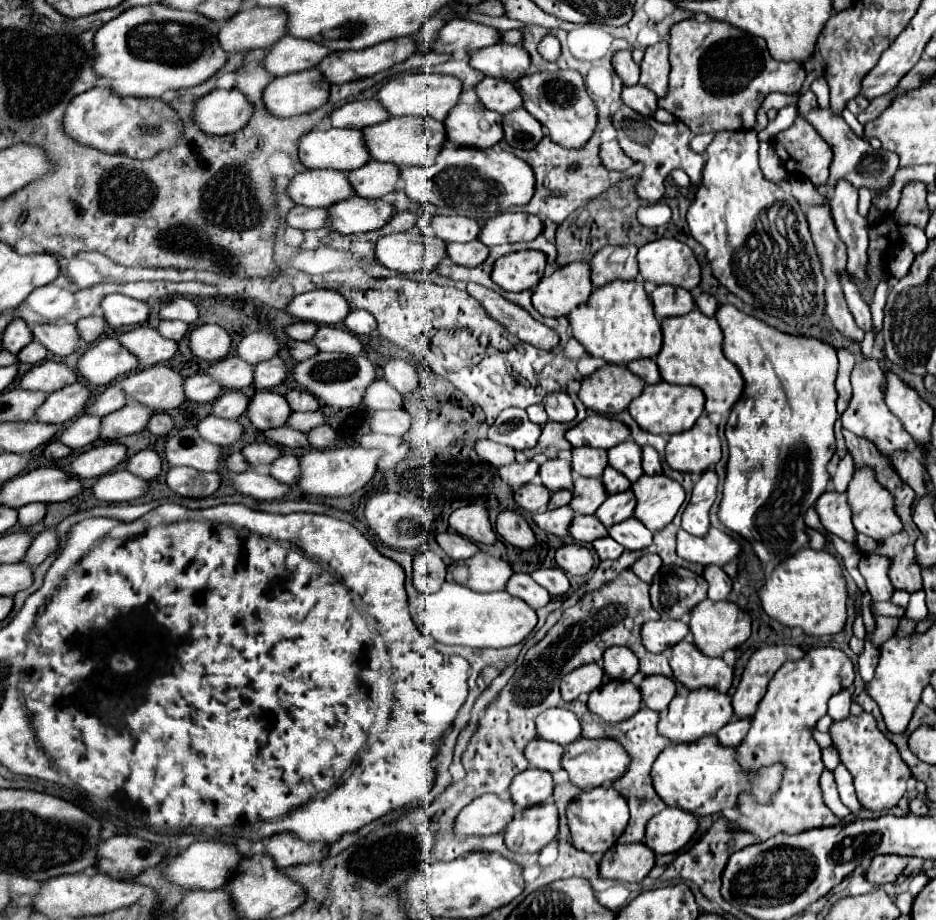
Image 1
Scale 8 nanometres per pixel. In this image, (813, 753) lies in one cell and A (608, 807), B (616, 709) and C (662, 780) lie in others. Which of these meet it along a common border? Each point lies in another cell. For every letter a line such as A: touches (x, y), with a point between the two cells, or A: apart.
A: apart
B: apart
C: touches (756, 770)

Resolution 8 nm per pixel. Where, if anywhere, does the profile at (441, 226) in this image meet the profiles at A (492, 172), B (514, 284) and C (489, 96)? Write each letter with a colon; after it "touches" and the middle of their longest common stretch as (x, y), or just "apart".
A: touches (464, 214)
B: apart
C: apart

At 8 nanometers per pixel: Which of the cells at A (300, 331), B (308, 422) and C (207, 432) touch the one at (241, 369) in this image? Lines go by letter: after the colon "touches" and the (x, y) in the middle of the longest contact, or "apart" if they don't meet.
A: apart
B: apart
C: apart

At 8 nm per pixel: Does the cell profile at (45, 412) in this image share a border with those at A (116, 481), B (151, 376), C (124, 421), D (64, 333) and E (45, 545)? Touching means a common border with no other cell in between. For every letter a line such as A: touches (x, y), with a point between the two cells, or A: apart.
A: apart
B: apart
C: apart
D: apart
E: apart

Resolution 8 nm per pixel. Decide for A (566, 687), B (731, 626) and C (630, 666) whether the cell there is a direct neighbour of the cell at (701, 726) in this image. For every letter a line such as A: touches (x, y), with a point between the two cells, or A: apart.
A: apart
B: apart
C: apart

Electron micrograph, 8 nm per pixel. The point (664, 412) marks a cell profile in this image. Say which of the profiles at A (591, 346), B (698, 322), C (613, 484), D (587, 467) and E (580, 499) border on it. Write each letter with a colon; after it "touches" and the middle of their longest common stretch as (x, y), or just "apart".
A: apart
B: touches (691, 385)
C: apart
D: apart
E: apart

